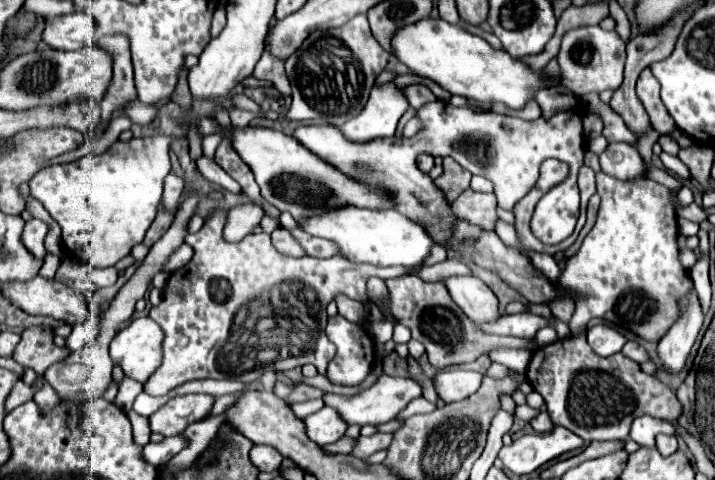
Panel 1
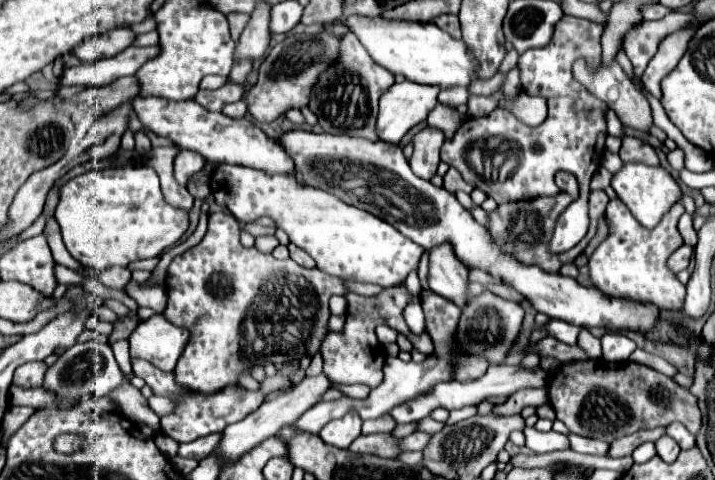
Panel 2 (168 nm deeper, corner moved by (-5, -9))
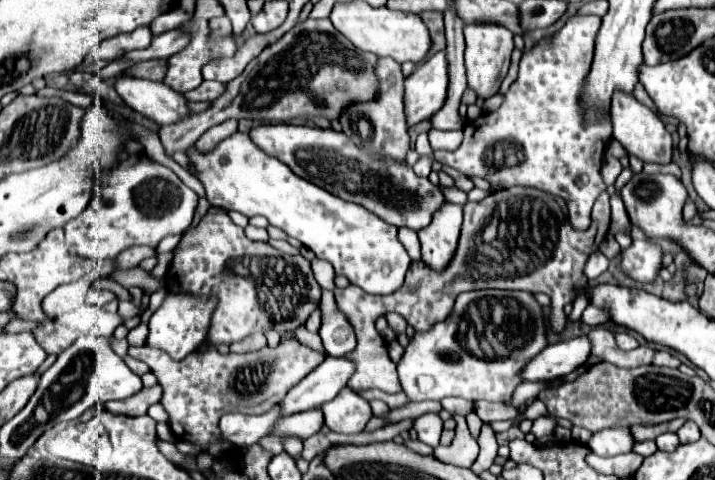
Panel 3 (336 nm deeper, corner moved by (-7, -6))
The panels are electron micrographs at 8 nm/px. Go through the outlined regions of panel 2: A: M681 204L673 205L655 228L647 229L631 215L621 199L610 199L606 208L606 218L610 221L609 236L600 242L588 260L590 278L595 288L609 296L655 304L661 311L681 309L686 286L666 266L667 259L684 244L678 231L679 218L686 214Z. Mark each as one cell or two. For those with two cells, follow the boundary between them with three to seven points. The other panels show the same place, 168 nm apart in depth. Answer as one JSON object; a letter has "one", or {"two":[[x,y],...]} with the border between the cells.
{"A":"one"}

